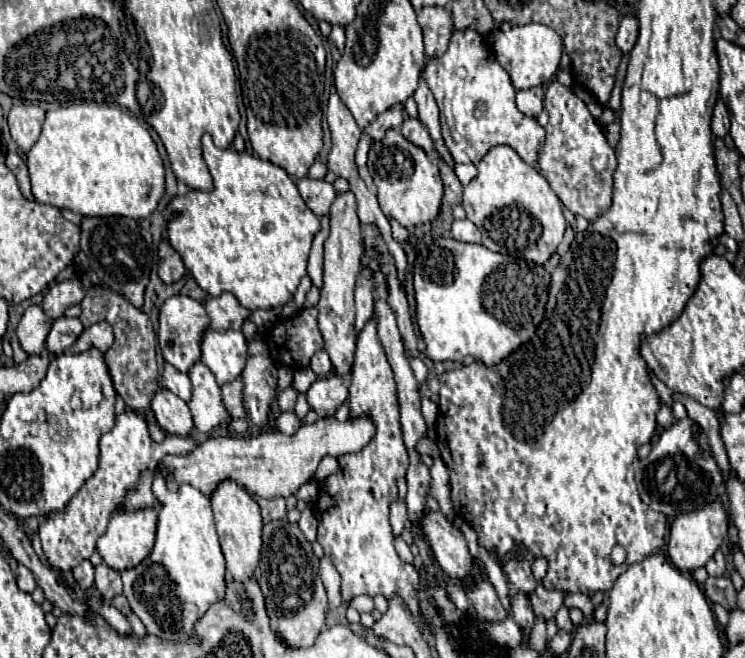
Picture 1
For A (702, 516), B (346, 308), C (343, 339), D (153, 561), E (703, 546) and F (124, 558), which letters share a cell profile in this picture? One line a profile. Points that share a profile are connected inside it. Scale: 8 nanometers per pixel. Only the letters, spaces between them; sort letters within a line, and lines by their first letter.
A E
B C
D
F

